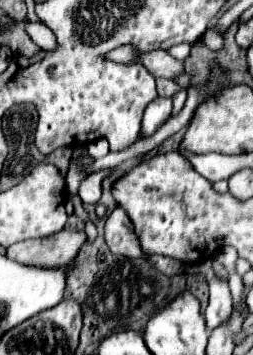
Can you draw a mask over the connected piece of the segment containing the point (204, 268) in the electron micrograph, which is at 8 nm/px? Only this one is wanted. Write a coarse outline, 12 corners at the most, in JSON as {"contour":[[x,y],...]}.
{"contour":[[213,257],[193,265],[207,275],[207,327],[213,329],[231,313],[233,295],[225,279],[217,277]]}

